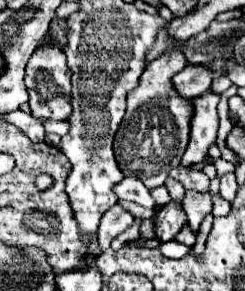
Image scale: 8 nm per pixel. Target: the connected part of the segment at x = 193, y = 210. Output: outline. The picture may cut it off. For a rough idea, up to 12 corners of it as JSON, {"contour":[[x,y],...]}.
{"contour":[[186,192],[182,206],[198,236],[212,210],[210,194]]}

